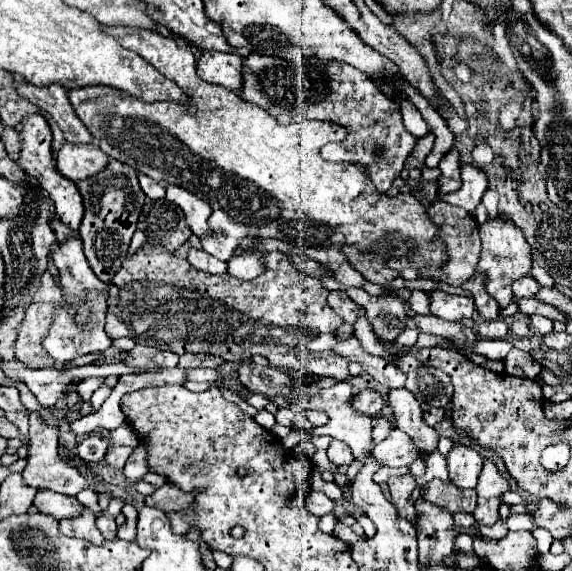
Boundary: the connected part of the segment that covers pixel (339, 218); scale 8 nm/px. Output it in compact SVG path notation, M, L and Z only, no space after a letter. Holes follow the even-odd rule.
M102 25L102 31L112 35L124 49L132 49L138 55L142 55L150 65L162 71L162 75L168 75L168 79L174 79L180 89L188 95L192 105L196 107L196 113L188 113L188 105L142 105L140 99L126 97L124 91L104 85L92 85L92 87L80 87L68 91L68 99L82 123L88 127L88 131L98 139L98 147L112 159L130 165L132 169L158 179L168 185L178 185L196 197L208 201L212 207L210 225L218 227L218 231L226 231L226 239L206 239L202 249L210 253L212 257L220 261L228 261L238 243L246 235L262 235L286 241L290 245L308 245L308 247L330 247L330 245L342 245L342 243L358 243L362 249L384 241L384 233L398 231L404 239L412 237L418 243L418 251L412 255L412 259L402 257L400 261L392 259L388 265L394 267L400 263L400 267L420 267L420 265L442 265L448 257L438 243L438 227L430 223L424 205L412 195L412 193L400 193L400 195L386 195L380 193L370 177L360 171L362 167L354 163L330 163L320 157L320 147L328 141L342 141L346 137L346 131L334 123L326 121L302 121L296 125L280 125L270 115L266 115L262 109L254 107L252 103L246 103L240 99L234 91L210 85L202 81L196 75L196 63L194 53L180 45L176 39L140 29L140 27L108 27ZM160 127L164 129L176 129L180 133L186 133L184 137L162 137Z

